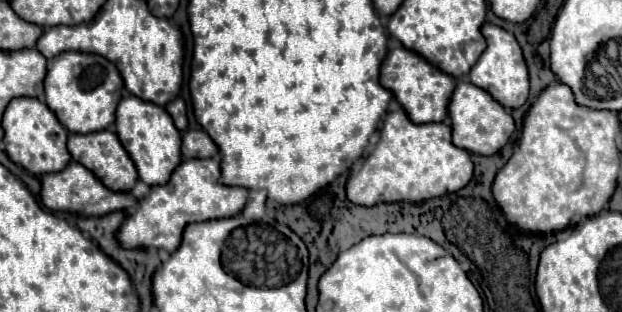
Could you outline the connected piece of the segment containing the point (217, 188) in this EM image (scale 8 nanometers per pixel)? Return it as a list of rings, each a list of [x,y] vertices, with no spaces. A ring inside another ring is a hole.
[[[189,159],[183,161],[165,185],[155,185],[151,193],[139,201],[135,213],[125,219],[117,233],[123,247],[157,247],[175,251],[181,245],[183,229],[189,223],[233,217],[243,211],[249,191],[245,187],[227,187],[219,183],[221,165],[217,159]]]

